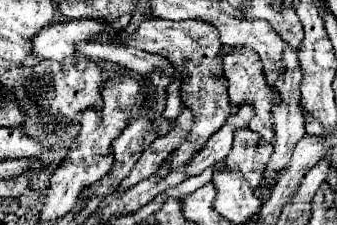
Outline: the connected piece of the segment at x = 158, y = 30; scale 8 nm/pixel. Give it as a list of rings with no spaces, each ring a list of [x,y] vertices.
[[[149,18],[141,22],[141,26],[137,26],[133,34],[125,36],[123,44],[131,44],[153,54],[163,54],[173,62],[175,68],[189,72],[189,76],[183,78],[183,86],[185,86],[185,108],[193,112],[193,126],[189,130],[189,138],[177,148],[177,158],[173,158],[173,168],[179,168],[181,164],[189,162],[193,154],[201,150],[201,146],[209,140],[209,136],[215,134],[233,114],[227,88],[219,80],[213,80],[223,76],[223,58],[219,58],[223,44],[219,42],[219,32],[215,26],[201,20],[173,22],[173,20]]]

